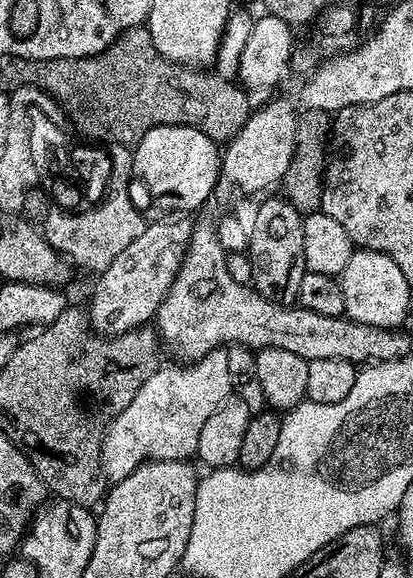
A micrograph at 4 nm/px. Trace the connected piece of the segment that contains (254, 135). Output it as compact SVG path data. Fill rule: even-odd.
M274 98L271 100L267 106L262 106L253 111L251 113L250 119L246 121L244 126L240 128L240 132L236 132L236 136L231 138L229 142L225 143L224 149L221 151L220 154L220 178L223 183L227 182L228 185L231 186L234 190L243 190L246 194L258 194L261 195L263 192L261 190L266 190L269 188L273 182L281 183L283 179L285 179L286 173L288 172L288 168L290 167L290 162L294 158L294 141L296 140L296 128L298 127L298 119L296 117L296 110L293 110L290 107L290 102L286 98Z

